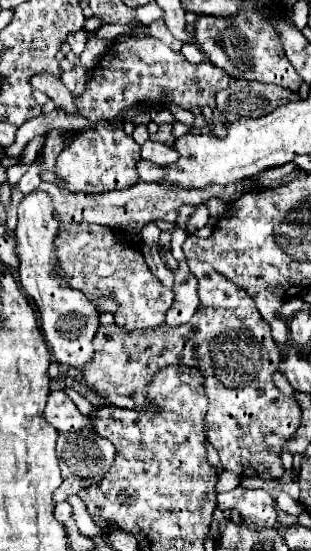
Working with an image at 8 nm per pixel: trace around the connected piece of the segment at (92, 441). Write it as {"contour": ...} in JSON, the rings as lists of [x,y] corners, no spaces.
{"contour":[[[88,428],[84,432],[60,432],[58,434],[58,460],[60,460],[60,470],[62,470],[62,484],[54,492],[54,502],[66,500],[70,494],[76,494],[80,488],[86,488],[94,482],[98,482],[108,470],[110,464],[114,464],[116,458],[116,448],[108,438],[102,436],[92,436]]]}

